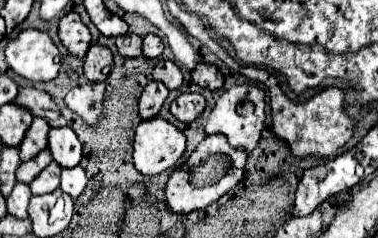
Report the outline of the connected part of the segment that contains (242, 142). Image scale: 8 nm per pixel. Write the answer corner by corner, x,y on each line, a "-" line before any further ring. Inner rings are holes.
242,83
242,85
236,85
228,91
224,91
220,95
220,99
216,101
216,107
212,109
210,117
208,117
208,123
204,127
204,131
208,135
212,133
224,133
228,137
228,143
232,147
244,147
248,151
252,151
256,147
256,143
260,141
262,137
262,129
264,129
264,123
266,123
266,91
258,85
252,85
252,83
-
242,101
250,101
254,105
254,111
252,113
238,113
238,105

